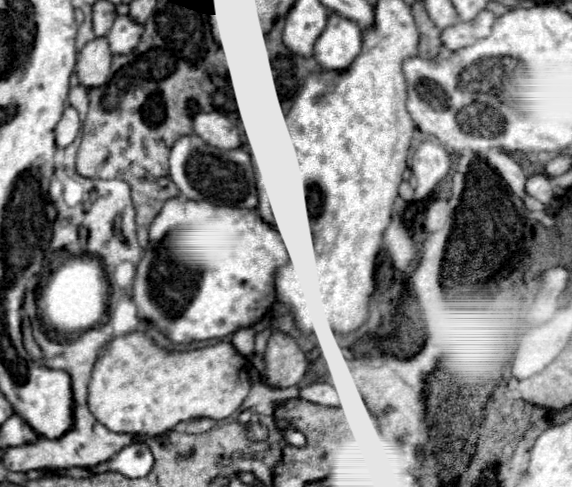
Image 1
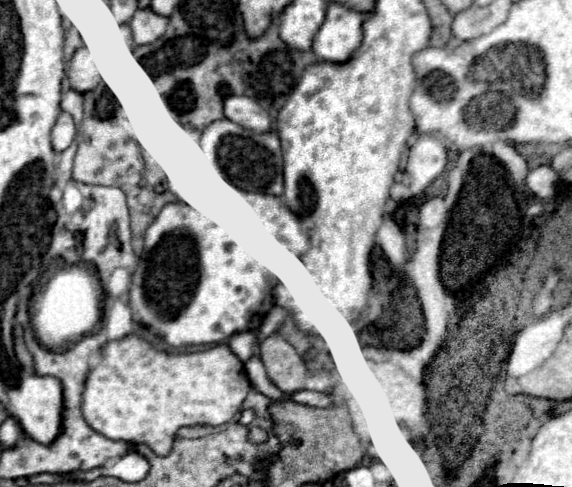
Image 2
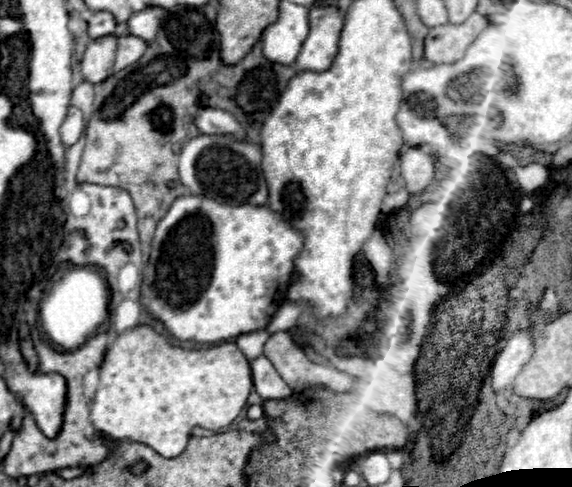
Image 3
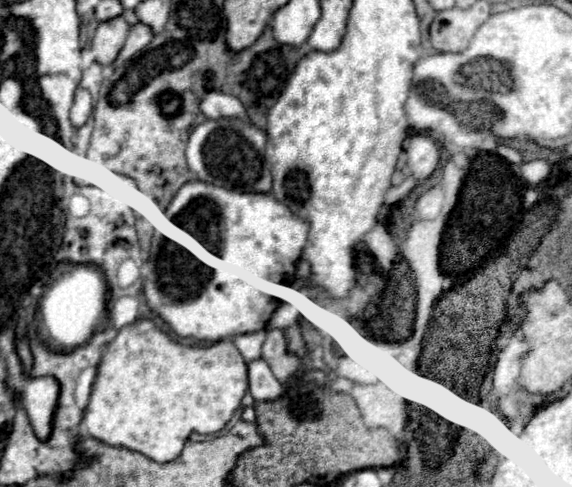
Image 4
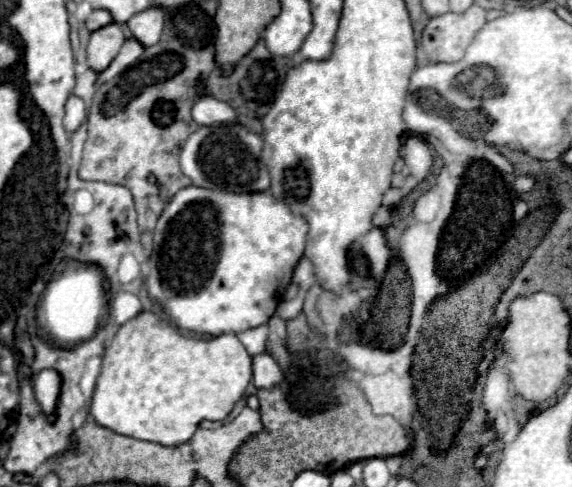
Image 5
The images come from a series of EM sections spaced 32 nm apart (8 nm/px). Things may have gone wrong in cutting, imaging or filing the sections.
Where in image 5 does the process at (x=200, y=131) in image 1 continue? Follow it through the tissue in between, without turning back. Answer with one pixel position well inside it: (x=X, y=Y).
(x=207, y=110)

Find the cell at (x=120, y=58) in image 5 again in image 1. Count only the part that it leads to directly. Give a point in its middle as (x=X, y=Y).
(x=125, y=35)

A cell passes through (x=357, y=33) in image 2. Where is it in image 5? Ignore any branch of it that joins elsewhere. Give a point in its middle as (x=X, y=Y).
(x=327, y=7)

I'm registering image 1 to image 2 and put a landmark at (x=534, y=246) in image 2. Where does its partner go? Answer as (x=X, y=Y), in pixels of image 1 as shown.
(x=536, y=249)

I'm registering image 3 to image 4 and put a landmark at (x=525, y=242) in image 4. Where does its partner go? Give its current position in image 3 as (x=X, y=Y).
(x=519, y=249)

